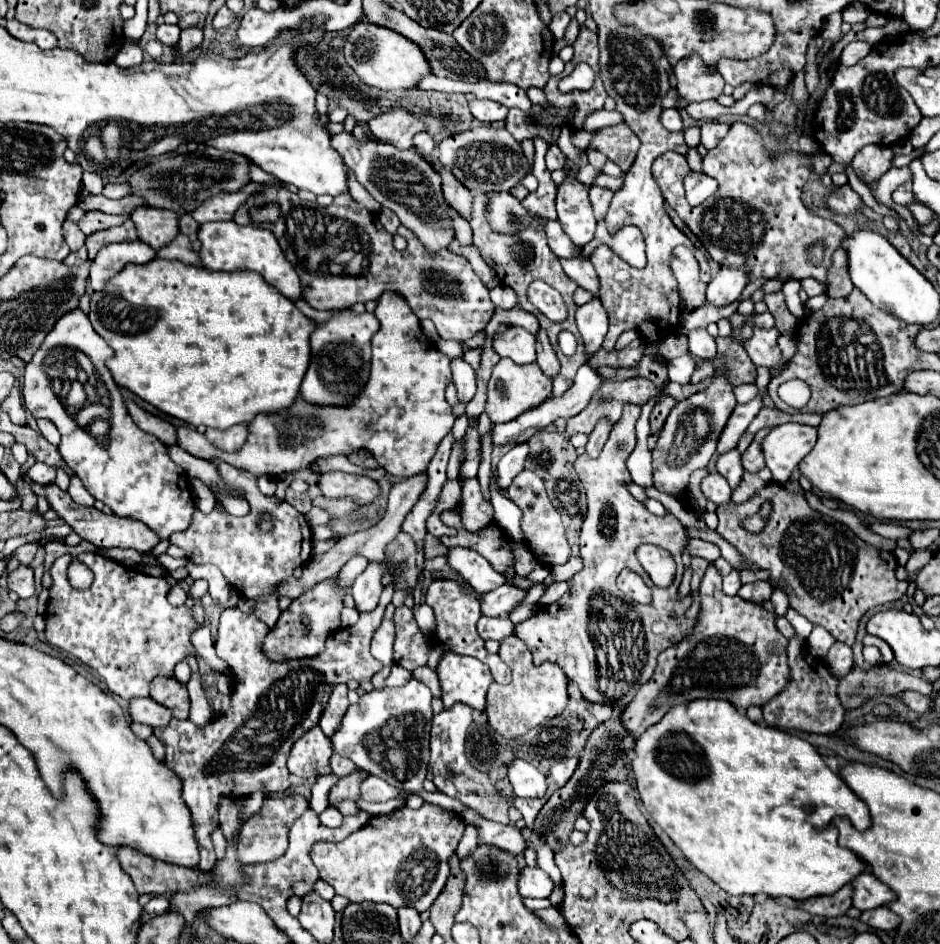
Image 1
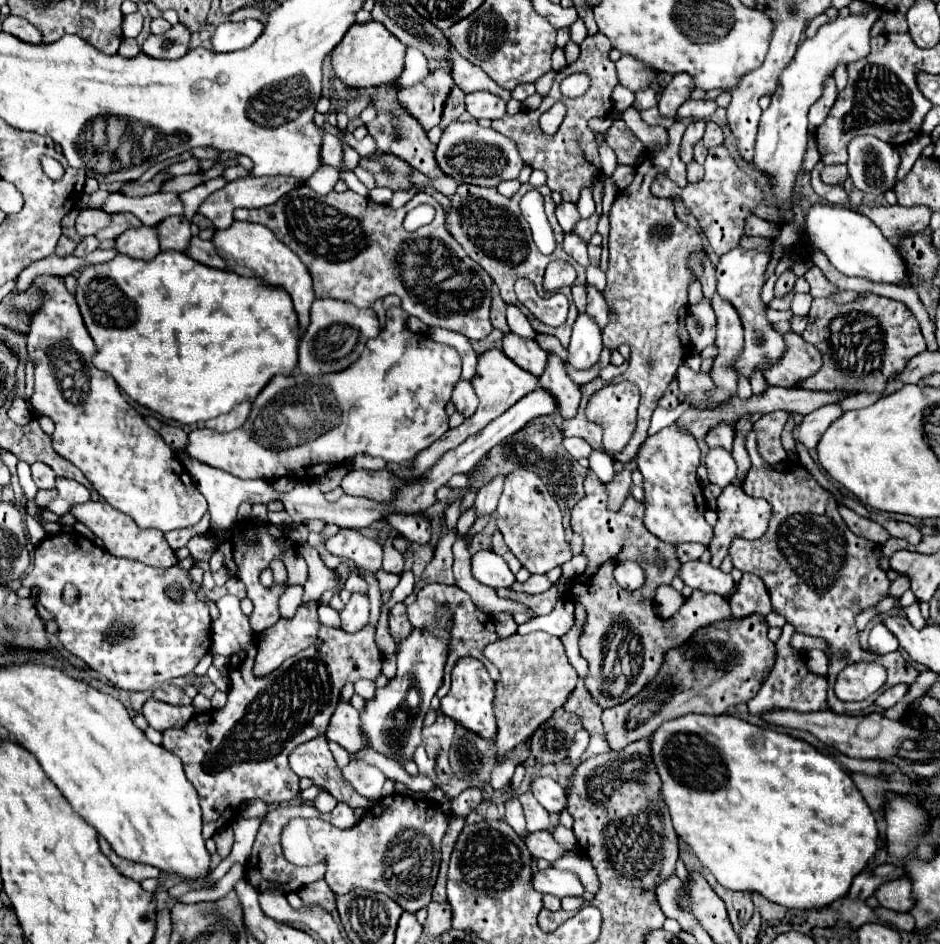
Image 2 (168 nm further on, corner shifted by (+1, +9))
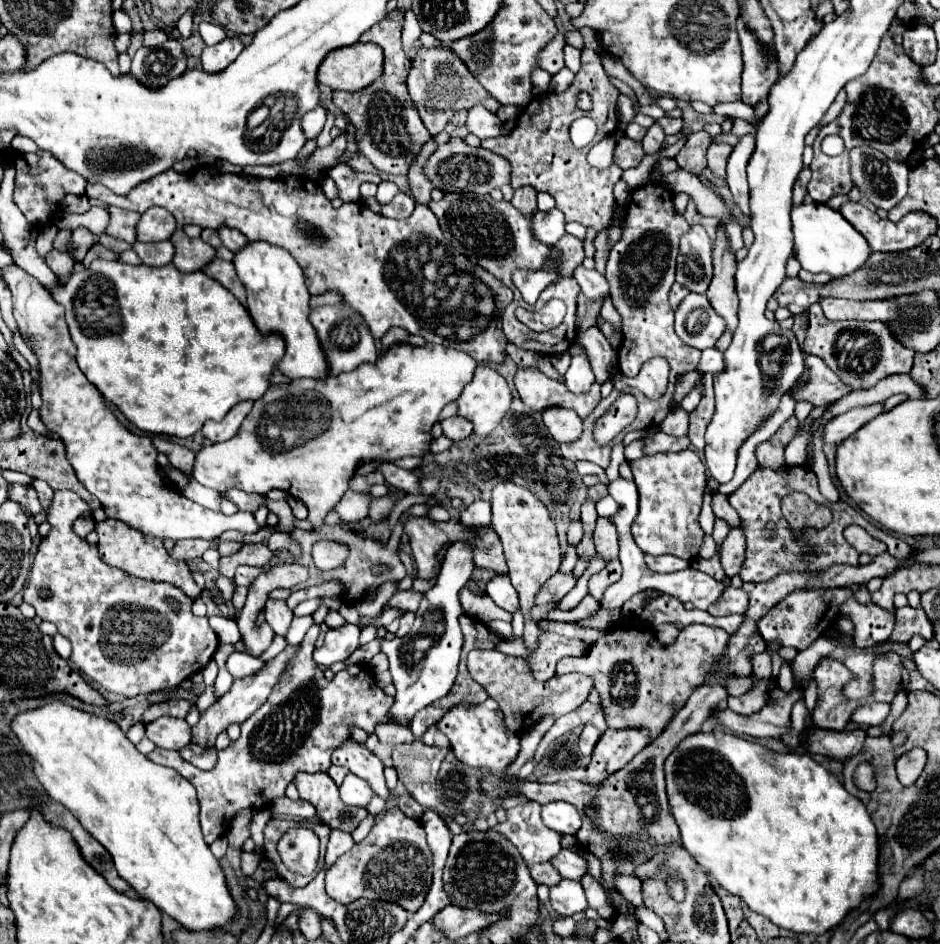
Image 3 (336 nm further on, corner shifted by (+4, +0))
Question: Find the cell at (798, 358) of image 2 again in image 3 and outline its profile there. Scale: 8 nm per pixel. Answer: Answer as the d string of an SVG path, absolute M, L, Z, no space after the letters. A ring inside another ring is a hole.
M808 355L806 367L810 369L810 381L804 387L798 385L796 389L798 401L810 401L812 405L828 407L852 391L846 383L842 383L836 377L832 369L828 369L828 365L824 365L824 361L820 361L820 357Z

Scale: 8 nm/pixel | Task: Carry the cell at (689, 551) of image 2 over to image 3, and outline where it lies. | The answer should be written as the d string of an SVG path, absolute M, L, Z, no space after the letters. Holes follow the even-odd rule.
M644 555L646 567L654 573L674 573L674 571L682 571L690 565L690 561L672 557L672 555L660 555L660 557L652 557L652 555Z

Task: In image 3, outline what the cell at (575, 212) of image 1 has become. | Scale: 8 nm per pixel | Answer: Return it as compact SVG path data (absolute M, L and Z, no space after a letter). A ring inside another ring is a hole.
M558 209L532 217L532 235L544 245L554 245L564 235L564 215Z

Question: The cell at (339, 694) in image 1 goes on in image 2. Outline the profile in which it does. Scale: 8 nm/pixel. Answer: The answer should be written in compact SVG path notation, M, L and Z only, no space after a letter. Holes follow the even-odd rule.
M345 698L339 700L339 704L329 720L327 740L337 742L339 746L343 746L351 754L365 748L365 740L359 732L359 712Z

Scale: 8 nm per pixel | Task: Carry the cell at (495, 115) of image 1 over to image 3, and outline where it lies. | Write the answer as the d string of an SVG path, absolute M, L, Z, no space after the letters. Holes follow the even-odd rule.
M476 105L468 111L468 121L466 121L466 127L472 135L476 135L478 139L490 139L490 137L498 137L500 135L500 119L490 113L488 109Z

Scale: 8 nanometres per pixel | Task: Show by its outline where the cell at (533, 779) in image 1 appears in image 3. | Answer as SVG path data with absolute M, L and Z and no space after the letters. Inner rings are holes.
M554 801L554 803L544 805L542 821L546 827L550 827L562 835L576 835L576 831L582 827L580 813L566 801Z

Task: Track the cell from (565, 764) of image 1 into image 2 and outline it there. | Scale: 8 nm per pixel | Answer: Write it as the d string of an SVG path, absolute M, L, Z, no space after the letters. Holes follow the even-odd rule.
M579 730L579 732L575 734L575 738L573 738L571 746L569 746L567 758L569 758L569 760L579 760L579 758L581 758L581 754L585 752L587 744L589 744L589 734L587 734L587 730Z

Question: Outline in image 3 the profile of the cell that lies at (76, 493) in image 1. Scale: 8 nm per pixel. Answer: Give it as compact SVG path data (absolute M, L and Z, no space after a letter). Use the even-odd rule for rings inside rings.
M74 491L54 493L54 503L48 513L48 523L52 525L52 529L42 539L34 557L30 579L24 591L24 601L36 609L36 615L42 621L50 621L58 627L58 633L62 633L72 643L72 665L78 671L86 673L94 683L102 685L106 691L124 697L136 697L162 689L174 689L180 681L192 677L206 667L206 663L218 649L218 637L210 629L206 617L196 617L190 611L192 601L184 597L184 593L174 585L154 581L140 583L140 579L100 561L98 549L90 545L84 537L78 537L72 529L72 523L86 511L92 511L90 505L82 501ZM40 587L48 587L52 591L52 597L40 599ZM168 599L178 601L176 611L168 605Z

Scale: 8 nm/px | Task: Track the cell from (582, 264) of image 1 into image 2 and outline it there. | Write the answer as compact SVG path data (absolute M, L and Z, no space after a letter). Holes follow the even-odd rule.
M585 284L585 288L587 288L587 312L591 312L599 328L603 328L603 324L607 324L607 304L603 300L603 294L593 284Z

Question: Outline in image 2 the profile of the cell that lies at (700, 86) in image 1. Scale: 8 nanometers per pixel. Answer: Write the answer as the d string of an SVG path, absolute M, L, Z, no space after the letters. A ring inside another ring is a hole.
M687 72L675 74L671 78L671 82L665 86L663 96L659 98L659 112L663 116L675 116L677 114L677 108L685 100L689 100L693 88L695 88L695 82L693 82L693 78Z

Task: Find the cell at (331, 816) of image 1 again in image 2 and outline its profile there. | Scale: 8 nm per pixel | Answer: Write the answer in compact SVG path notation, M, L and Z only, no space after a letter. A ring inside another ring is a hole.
M323 792L323 794L319 794L319 796L313 800L313 804L315 804L315 808L317 808L319 812L331 812L331 808L337 806L337 800L335 800L331 794Z

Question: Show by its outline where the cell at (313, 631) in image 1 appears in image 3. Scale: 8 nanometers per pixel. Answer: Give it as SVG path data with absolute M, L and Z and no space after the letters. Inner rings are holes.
M288 645L278 657L274 657L272 661L268 661L266 667L264 667L260 673L254 673L254 675L246 677L246 679L234 679L232 687L230 687L214 705L210 705L210 707L200 715L198 725L192 729L192 743L200 745L200 747L214 747L214 741L216 741L216 737L218 737L222 731L226 731L232 723L238 723L238 725L244 723L256 709L260 709L260 705L268 699L272 687L274 687L276 681L280 679L280 673L284 673L284 669L286 669L288 661L292 659L292 655L296 653L296 649L298 649L298 647Z

